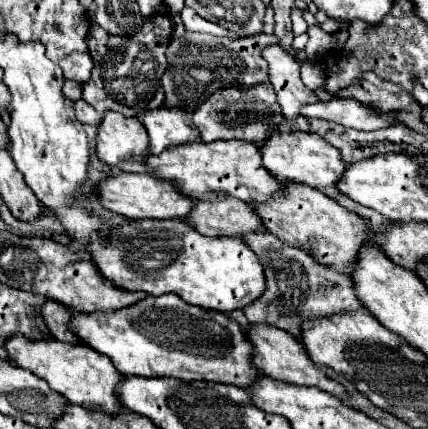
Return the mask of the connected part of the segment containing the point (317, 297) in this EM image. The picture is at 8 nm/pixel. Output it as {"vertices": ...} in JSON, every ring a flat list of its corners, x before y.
{"vertices":[[269,232,243,234,243,242,257,254,267,284,265,292,243,308,249,322,265,322,299,338,299,322,361,308,361,302,353,294,353,282,341,268,319,264,305,250,287,246]]}

